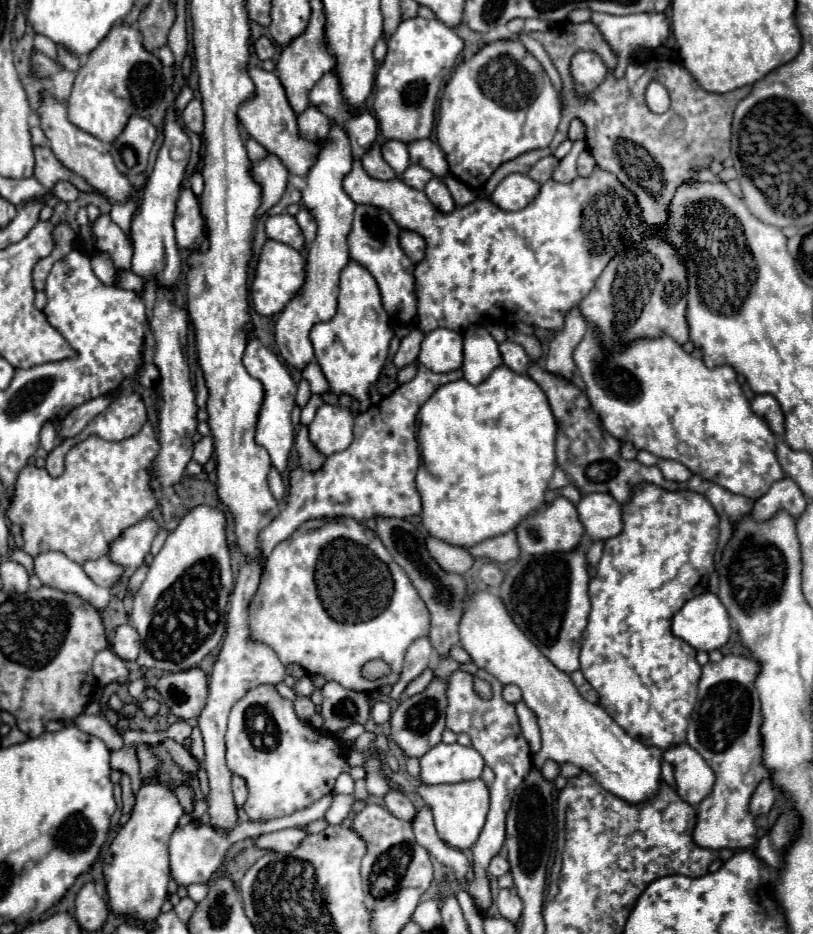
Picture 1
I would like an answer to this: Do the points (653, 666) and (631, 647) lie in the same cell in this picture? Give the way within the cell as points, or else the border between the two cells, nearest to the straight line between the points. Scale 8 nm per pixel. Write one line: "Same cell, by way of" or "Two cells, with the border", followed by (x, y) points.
Same cell, by way of (640, 663)

